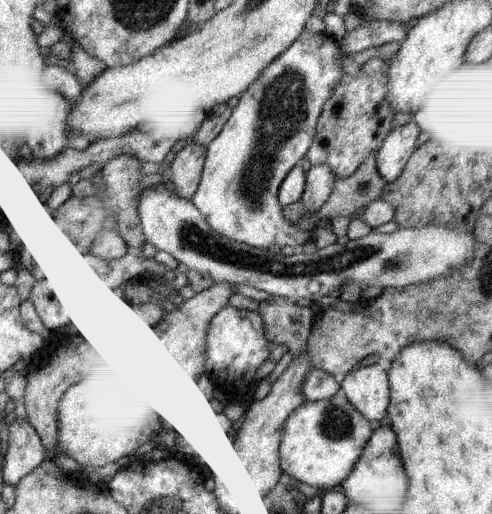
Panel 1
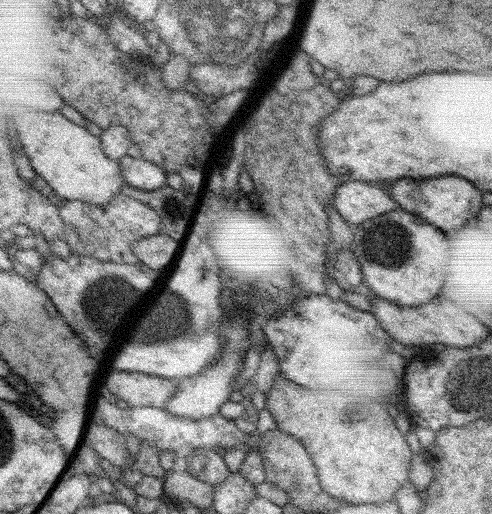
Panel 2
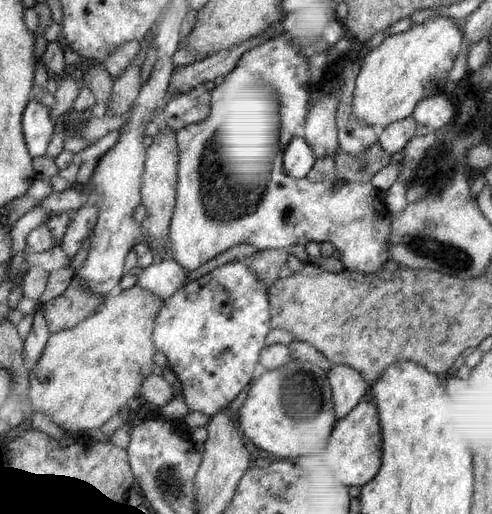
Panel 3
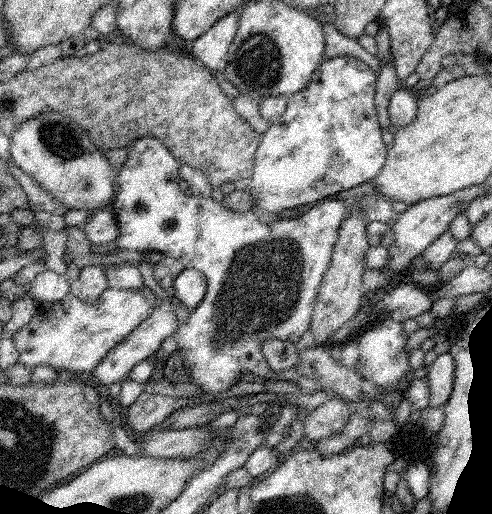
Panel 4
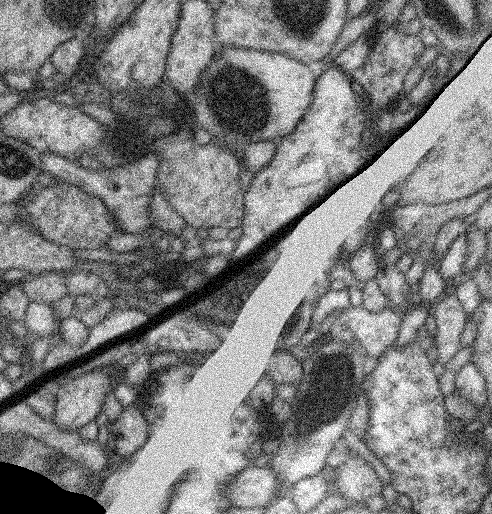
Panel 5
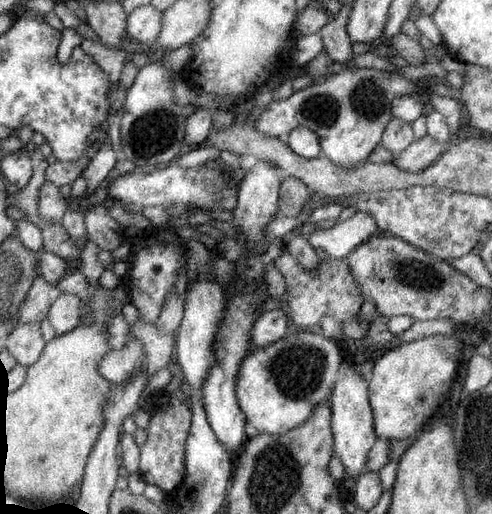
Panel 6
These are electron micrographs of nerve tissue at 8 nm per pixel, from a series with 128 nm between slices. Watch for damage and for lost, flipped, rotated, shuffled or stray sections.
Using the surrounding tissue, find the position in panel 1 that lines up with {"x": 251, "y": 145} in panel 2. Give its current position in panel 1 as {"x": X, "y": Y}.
{"x": 414, "y": 294}

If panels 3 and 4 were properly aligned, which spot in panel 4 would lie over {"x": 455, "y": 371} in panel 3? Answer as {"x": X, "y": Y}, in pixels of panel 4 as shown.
{"x": 97, "y": 37}

